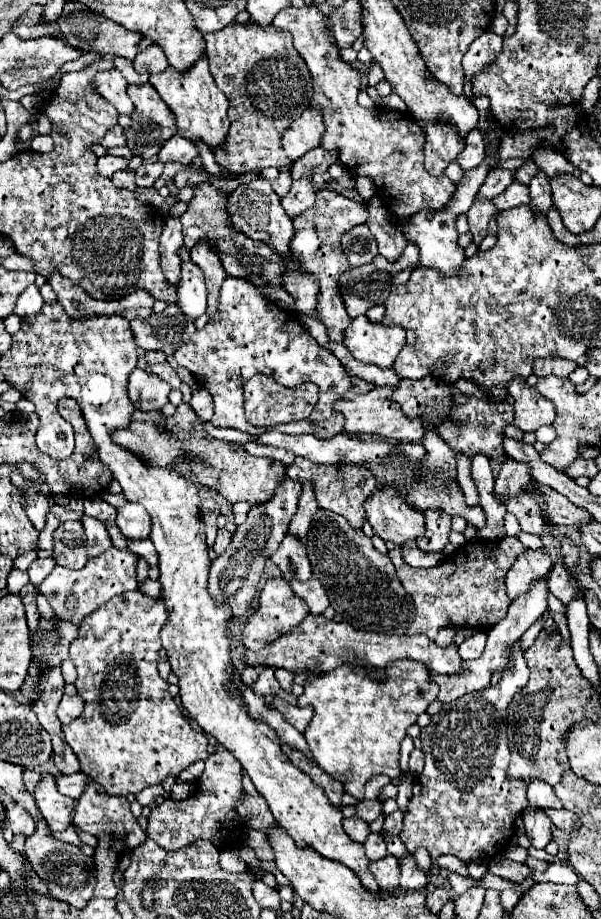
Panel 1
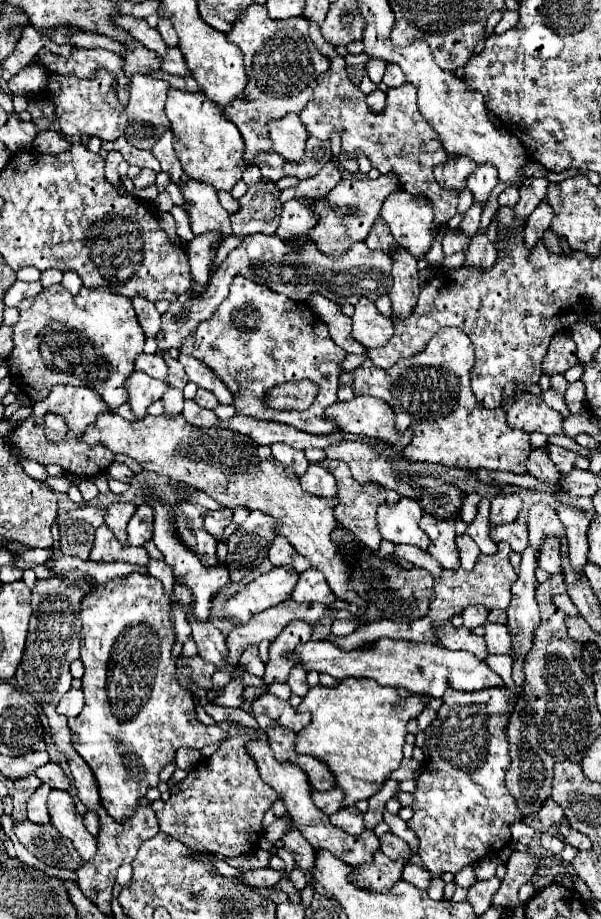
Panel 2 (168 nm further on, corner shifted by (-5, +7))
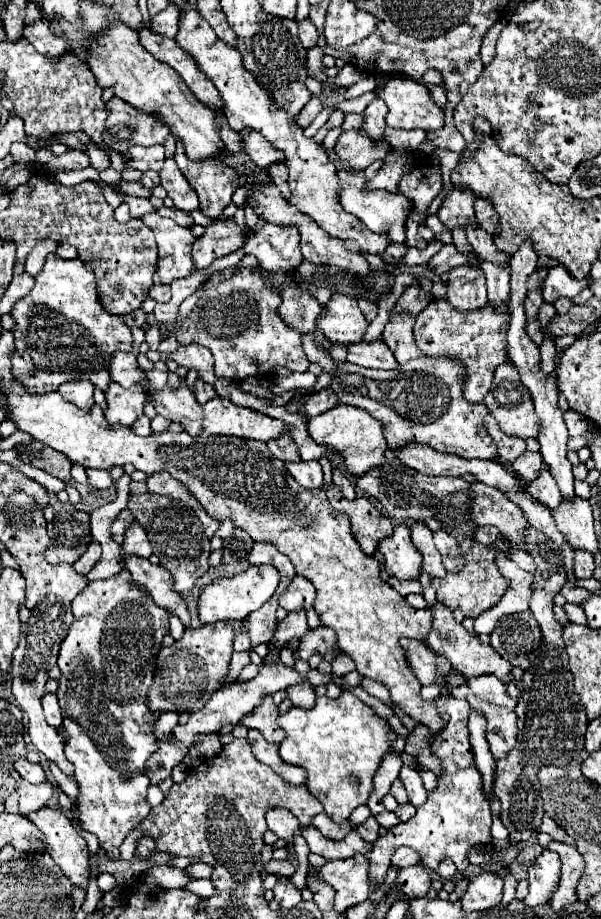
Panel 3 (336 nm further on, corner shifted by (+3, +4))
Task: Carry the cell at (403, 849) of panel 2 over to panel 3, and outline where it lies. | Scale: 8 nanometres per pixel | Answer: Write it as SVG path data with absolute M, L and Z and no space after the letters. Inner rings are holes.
M398 847L392 855L392 865L398 867L398 869L410 867L410 865L416 865L416 863L420 863L420 857L410 847Z

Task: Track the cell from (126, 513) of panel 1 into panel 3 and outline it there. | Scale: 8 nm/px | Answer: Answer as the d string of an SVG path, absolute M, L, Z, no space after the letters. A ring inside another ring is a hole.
M134 521L134 523L126 529L122 549L124 549L128 555L138 555L138 557L150 557L150 555L152 555L152 547L150 547L150 543L148 543L146 531L144 531L144 527L140 527L138 521Z

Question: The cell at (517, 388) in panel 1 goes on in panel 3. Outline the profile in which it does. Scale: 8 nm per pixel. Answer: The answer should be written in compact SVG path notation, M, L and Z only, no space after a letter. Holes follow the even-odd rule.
M502 363L500 367L496 367L490 393L484 397L484 405L496 417L500 429L506 435L518 435L522 439L538 437L540 421L534 413L532 399L528 395L528 389L522 385L514 363ZM498 369L500 373L504 371L504 375L498 377Z

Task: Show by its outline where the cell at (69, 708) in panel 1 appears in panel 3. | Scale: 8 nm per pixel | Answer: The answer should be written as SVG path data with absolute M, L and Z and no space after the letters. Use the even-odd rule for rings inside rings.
M46 693L42 697L42 709L44 709L46 721L52 727L60 727L62 725L62 711L60 711L60 705L58 705L58 697L54 693Z

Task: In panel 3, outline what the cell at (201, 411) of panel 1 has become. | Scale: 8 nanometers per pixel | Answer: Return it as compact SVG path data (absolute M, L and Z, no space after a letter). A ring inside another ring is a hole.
M198 379L194 385L194 393L196 393L198 403L206 403L212 399L212 395L216 395L216 389L210 383L204 383L202 379Z

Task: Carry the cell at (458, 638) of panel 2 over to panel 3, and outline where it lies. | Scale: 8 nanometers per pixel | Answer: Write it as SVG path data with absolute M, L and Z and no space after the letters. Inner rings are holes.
M434 603L434 607L430 611L434 615L432 629L430 629L428 637L426 637L426 643L430 645L430 649L434 649L438 655L444 655L450 661L450 665L454 669L458 669L464 677L476 677L476 675L492 673L502 683L510 681L510 669L512 669L512 665L504 657L496 655L496 651L492 651L490 645L484 645L478 637L470 635L460 623L456 623L454 617L452 617L452 611L448 611L442 603Z

